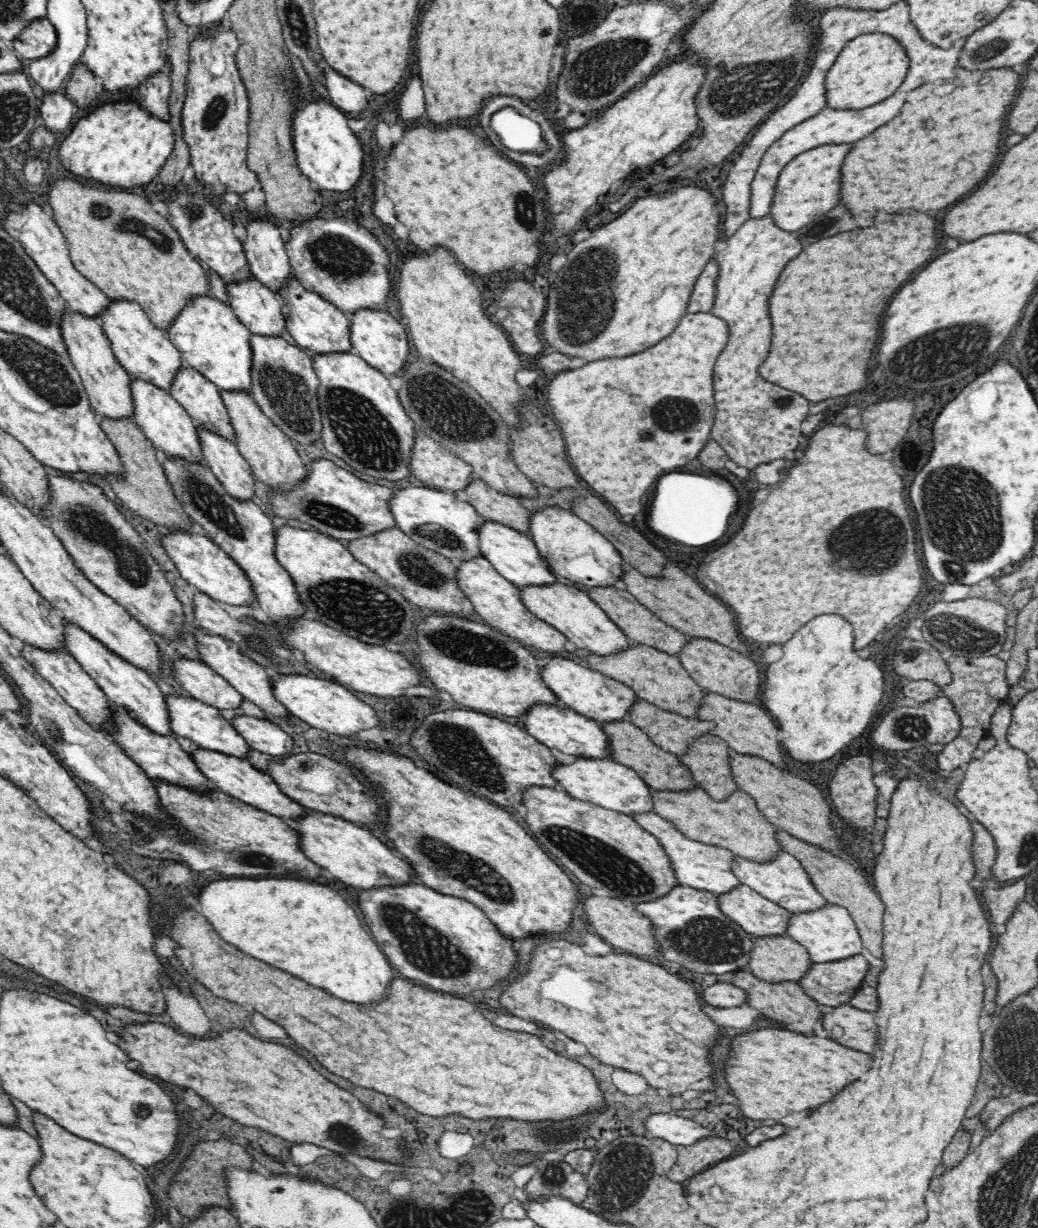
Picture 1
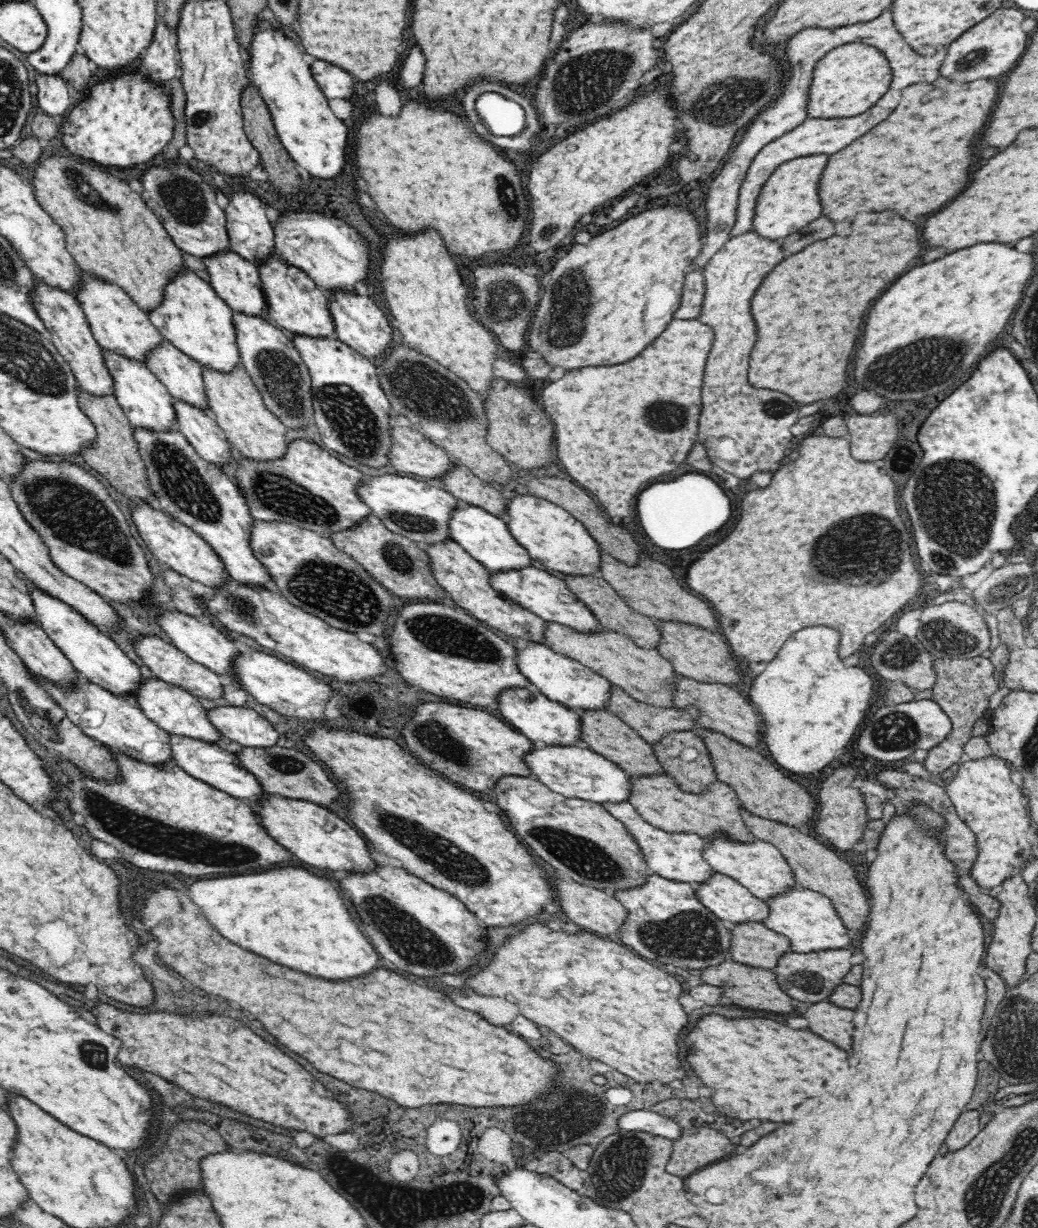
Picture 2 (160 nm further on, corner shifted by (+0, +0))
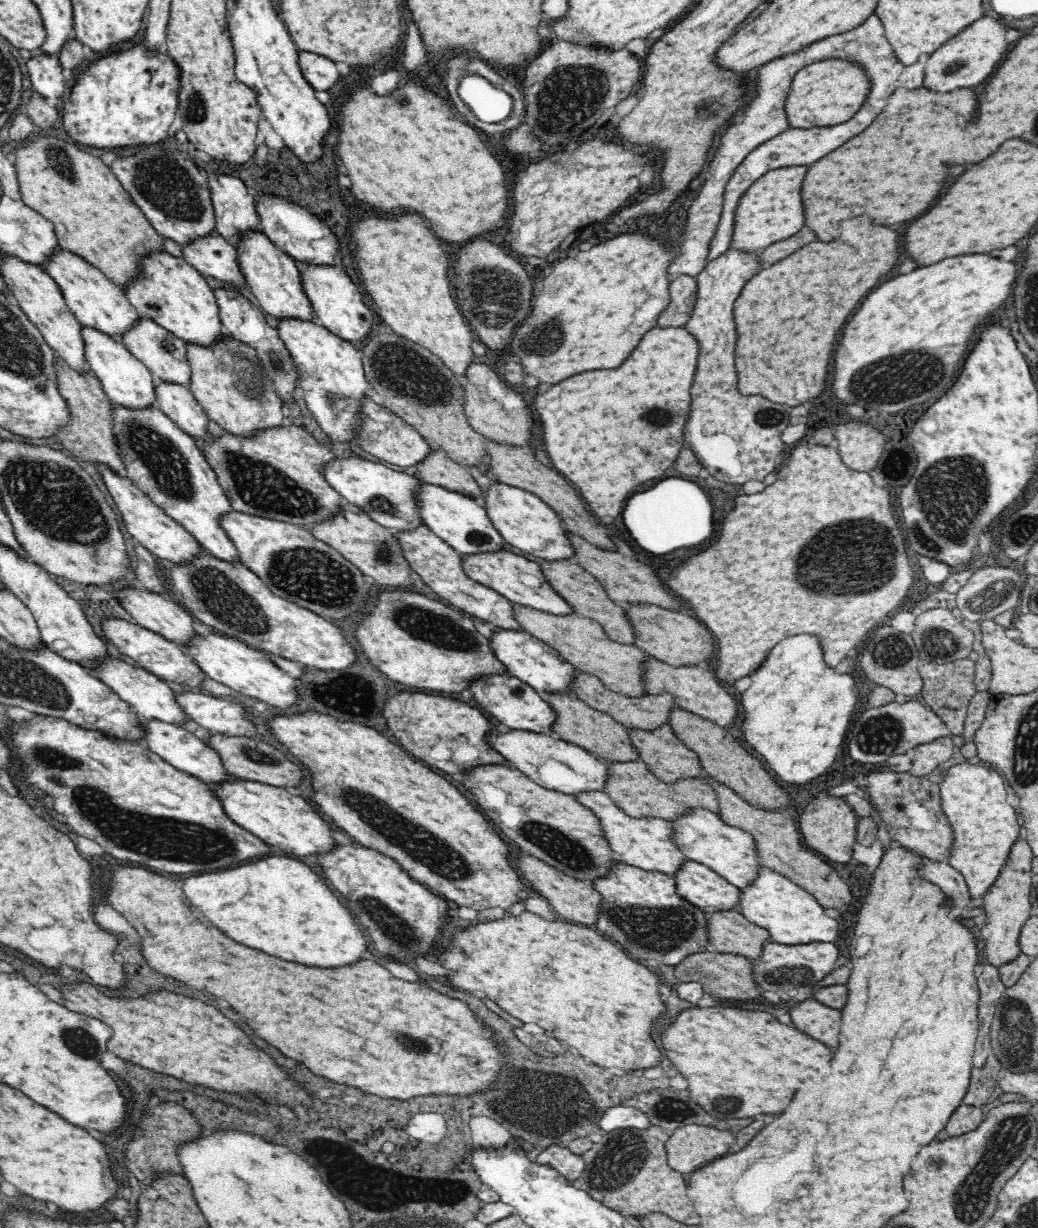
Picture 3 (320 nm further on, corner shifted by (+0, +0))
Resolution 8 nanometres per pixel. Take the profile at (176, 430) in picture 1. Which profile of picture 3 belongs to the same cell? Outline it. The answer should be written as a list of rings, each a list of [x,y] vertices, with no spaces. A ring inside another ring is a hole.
[[[80,324],[80,333],[84,339],[84,359],[112,403],[124,404],[128,408],[146,408],[153,404],[156,400],[153,382],[155,378],[143,362],[140,362],[122,342],[101,330]]]

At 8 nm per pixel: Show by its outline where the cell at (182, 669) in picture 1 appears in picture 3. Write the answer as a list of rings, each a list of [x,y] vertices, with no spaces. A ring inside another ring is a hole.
[[[106,616],[102,622],[104,638],[108,638],[116,646],[119,652],[127,657],[133,658],[136,666],[146,669],[148,672],[155,674],[157,677],[164,678],[164,680],[172,680],[188,686],[200,686],[202,680],[206,678],[206,673],[194,663],[192,657],[182,652],[182,646],[175,641],[164,638],[161,634],[148,630],[136,622],[128,622],[123,618],[116,618],[115,616]]]

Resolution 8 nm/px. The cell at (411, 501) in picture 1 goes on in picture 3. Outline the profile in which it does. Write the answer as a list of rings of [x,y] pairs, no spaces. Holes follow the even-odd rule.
[[[361,456],[338,458],[320,464],[320,475],[348,503],[358,506],[370,519],[393,532],[422,525],[419,507],[414,499],[418,478],[386,467]]]

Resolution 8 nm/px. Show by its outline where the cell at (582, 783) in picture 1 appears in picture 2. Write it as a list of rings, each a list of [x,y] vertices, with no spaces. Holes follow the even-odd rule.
[[[554,746],[532,748],[524,752],[524,763],[530,769],[532,777],[536,778],[550,790],[568,798],[590,800],[592,802],[626,801],[631,790],[629,775],[617,764],[603,755],[584,746]]]

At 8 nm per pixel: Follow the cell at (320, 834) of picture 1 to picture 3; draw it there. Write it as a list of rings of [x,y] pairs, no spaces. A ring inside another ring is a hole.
[[[229,776],[226,781],[208,782],[210,791],[222,803],[222,809],[230,820],[262,839],[266,844],[290,852],[294,856],[313,856],[318,852],[334,849],[330,820],[321,816],[298,794],[283,787],[248,781]]]

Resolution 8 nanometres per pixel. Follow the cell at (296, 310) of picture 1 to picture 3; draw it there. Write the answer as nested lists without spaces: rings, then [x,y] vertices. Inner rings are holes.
[[[261,229],[247,231],[242,234],[238,245],[234,245],[237,253],[240,273],[249,286],[258,305],[264,312],[278,318],[299,318],[315,320],[313,309],[300,281],[301,273],[298,262],[277,248]]]

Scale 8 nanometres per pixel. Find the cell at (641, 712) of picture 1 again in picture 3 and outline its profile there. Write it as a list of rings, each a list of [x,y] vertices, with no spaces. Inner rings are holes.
[[[577,669],[574,670],[574,676],[572,676],[572,682],[570,682],[570,690],[567,690],[567,692],[584,701],[592,708],[612,716],[614,720],[628,729],[655,730],[661,725],[668,723],[670,708],[677,706],[674,702],[674,696],[662,692],[644,694],[644,696],[624,696],[605,687],[602,681],[595,676]]]

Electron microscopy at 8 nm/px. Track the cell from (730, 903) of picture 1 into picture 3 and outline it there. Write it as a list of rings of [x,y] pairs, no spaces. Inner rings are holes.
[[[686,859],[680,864],[680,868],[671,876],[672,879],[676,881],[676,893],[678,893],[678,896],[699,906],[703,911],[718,912],[737,910],[738,898],[740,898],[738,887],[730,884],[726,879],[720,877],[718,873],[708,868],[705,864]]]

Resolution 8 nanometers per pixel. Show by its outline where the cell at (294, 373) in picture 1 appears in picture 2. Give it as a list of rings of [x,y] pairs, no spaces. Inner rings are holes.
[[[233,311],[232,321],[236,329],[240,361],[261,392],[268,410],[278,416],[290,433],[295,433],[302,426],[308,426],[314,417],[311,377],[292,340],[257,314]]]

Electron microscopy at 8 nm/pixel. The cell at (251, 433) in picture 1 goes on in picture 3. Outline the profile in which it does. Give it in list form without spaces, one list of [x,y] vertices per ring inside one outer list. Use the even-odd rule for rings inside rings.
[[[225,333],[220,334],[220,338],[210,346],[187,340],[184,345],[191,371],[188,387],[209,418],[223,430],[238,436],[252,436],[256,430],[286,422],[281,396],[277,393],[272,377],[262,367],[262,360],[258,358],[255,348],[249,349],[248,344]]]

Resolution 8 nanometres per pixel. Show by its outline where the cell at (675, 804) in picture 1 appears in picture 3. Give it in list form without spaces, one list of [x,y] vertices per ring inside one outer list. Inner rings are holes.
[[[626,760],[626,762],[605,762],[607,782],[602,786],[602,793],[606,793],[614,805],[622,809],[628,816],[655,816],[664,820],[674,820],[678,814],[690,808],[705,808],[710,812],[718,812],[718,799],[714,790],[703,784],[698,778],[685,777],[674,783],[666,783],[658,779],[644,762]]]

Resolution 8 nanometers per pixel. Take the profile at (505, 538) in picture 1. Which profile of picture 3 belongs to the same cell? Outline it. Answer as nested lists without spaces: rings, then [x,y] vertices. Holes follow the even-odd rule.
[[[417,479],[414,488],[414,499],[419,507],[419,517],[434,535],[446,541],[455,551],[462,554],[476,554],[476,552],[496,552],[504,548],[504,539],[490,523],[485,508],[482,508],[471,497],[454,492],[441,486],[428,484]]]

